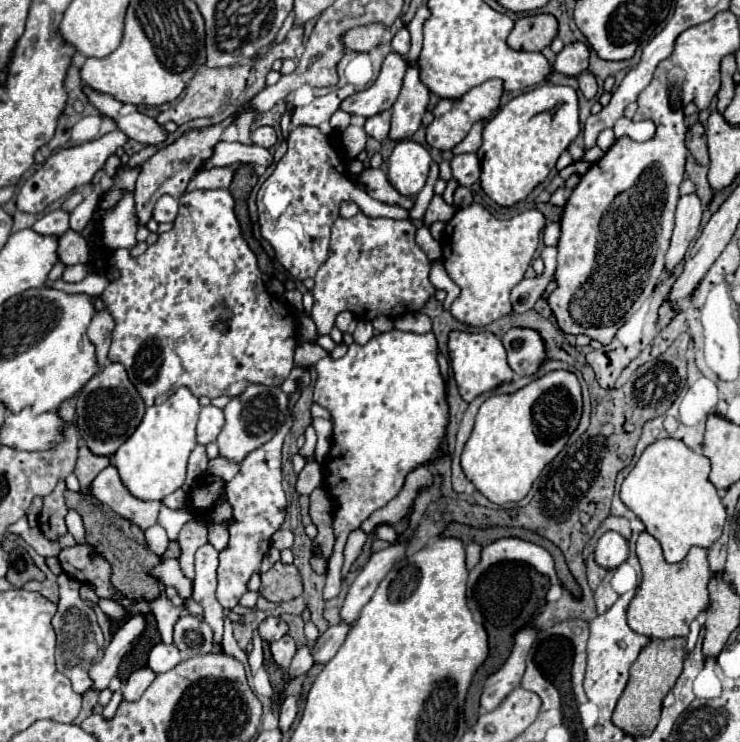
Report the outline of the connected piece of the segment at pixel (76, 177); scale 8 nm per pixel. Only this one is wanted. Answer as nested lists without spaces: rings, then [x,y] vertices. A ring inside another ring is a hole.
[[[116,129],[112,133],[106,133],[104,137],[100,139],[94,139],[94,141],[88,141],[84,145],[76,145],[76,147],[70,147],[70,149],[60,149],[58,153],[50,155],[46,159],[46,163],[32,175],[32,179],[24,181],[24,185],[20,187],[20,193],[16,197],[16,207],[20,211],[26,211],[26,213],[42,213],[50,203],[54,203],[56,199],[68,195],[72,189],[80,187],[80,185],[86,185],[92,181],[92,177],[96,175],[96,171],[100,171],[106,163],[106,159],[116,153],[118,147],[122,147],[126,143],[126,135]]]

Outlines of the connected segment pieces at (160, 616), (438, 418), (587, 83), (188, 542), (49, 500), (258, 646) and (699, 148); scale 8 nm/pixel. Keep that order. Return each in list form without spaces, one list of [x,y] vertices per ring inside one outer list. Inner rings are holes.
[[[160,583],[160,589],[162,589],[162,597],[158,601],[152,601],[152,609],[154,609],[154,617],[158,621],[158,631],[162,635],[162,641],[164,643],[172,643],[172,635],[174,635],[174,625],[176,621],[180,619],[182,615],[182,609],[176,609],[168,599],[166,599],[166,593],[164,593],[164,585]]]
[[[392,329],[388,333],[376,333],[366,345],[352,343],[348,353],[342,359],[320,359],[314,369],[318,373],[318,381],[314,385],[314,403],[326,407],[332,413],[334,425],[334,441],[328,457],[322,463],[324,469],[324,487],[332,501],[336,503],[334,511],[334,535],[336,545],[328,563],[328,575],[324,585],[324,599],[332,599],[342,590],[342,563],[344,563],[344,543],[348,533],[358,529],[360,523],[376,509],[384,507],[392,497],[398,495],[404,485],[406,475],[424,465],[426,461],[440,455],[440,441],[446,433],[448,423],[448,403],[446,403],[446,387],[438,369],[438,343],[434,333],[404,333]]]
[[[582,73],[578,77],[578,83],[580,83],[580,91],[584,93],[586,99],[594,99],[596,97],[596,91],[598,91],[598,85],[596,85],[596,77],[592,73]]]
[[[186,523],[180,531],[178,543],[182,547],[182,555],[178,557],[180,567],[186,577],[194,577],[194,553],[198,547],[202,547],[204,541],[204,527],[200,523]]]
[[[60,483],[52,495],[44,499],[44,509],[40,513],[40,527],[42,533],[48,539],[58,539],[60,535],[66,533],[66,505],[64,505],[64,483]]]
[[[258,631],[252,633],[252,651],[248,653],[248,659],[250,659],[250,669],[252,673],[256,673],[262,663],[264,663],[264,653],[262,653],[262,639],[258,635]]]
[[[694,123],[688,133],[686,133],[686,145],[692,153],[692,157],[700,163],[700,165],[708,165],[708,149],[706,149],[706,135],[704,135],[704,127],[700,123]]]

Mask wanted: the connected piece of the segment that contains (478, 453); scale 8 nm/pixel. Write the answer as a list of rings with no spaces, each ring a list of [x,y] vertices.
[[[550,371],[514,393],[490,395],[478,409],[474,431],[460,457],[464,475],[492,503],[524,499],[542,469],[562,451],[580,415],[582,393],[572,371]]]

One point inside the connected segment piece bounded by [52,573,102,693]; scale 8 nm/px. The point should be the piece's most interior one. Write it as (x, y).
(75, 623)

